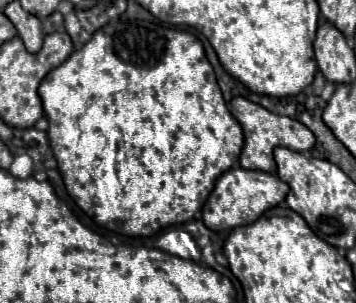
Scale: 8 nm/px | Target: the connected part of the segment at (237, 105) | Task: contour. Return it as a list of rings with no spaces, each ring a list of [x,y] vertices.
[[[237,96],[237,98],[231,100],[231,112],[239,120],[239,124],[243,128],[243,136],[245,136],[245,146],[243,146],[243,152],[241,152],[241,158],[239,158],[239,164],[243,168],[263,170],[263,172],[275,174],[273,148],[285,146],[285,148],[291,148],[291,150],[297,150],[297,152],[305,152],[315,144],[315,136],[305,126],[301,126],[301,122],[291,120],[287,116],[273,114],[273,112],[265,110],[263,106],[249,102],[243,96]]]

